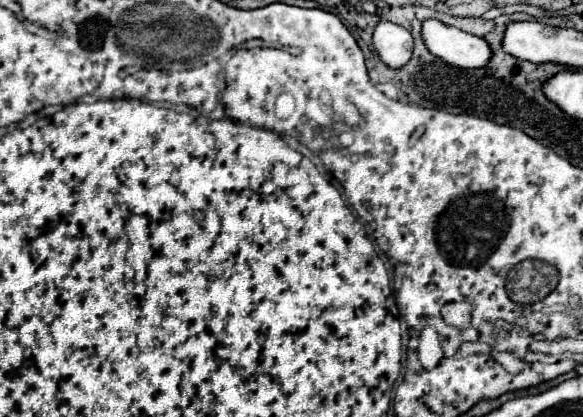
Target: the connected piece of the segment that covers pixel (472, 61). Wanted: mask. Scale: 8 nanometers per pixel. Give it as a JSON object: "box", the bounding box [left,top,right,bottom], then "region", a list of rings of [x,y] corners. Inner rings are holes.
{"box":[421,20,491,68],"region":[[[423,20],[421,36],[425,48],[451,66],[483,68],[489,64],[491,48],[483,38],[471,36],[455,26],[441,24],[441,20]]]}

